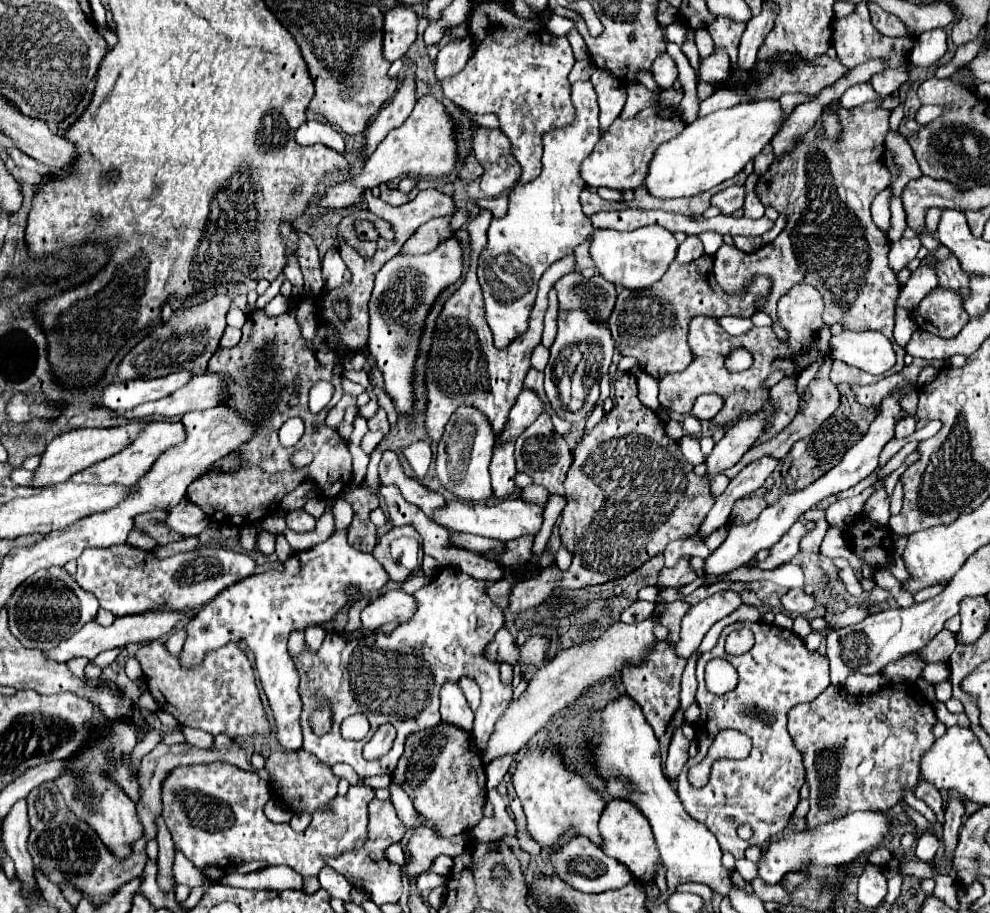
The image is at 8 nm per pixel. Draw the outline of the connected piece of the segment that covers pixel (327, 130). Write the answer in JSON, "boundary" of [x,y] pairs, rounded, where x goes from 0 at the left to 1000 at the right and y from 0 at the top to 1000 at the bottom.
{"boundary":[[[310,131],[308,136],[304,136],[298,145],[298,153],[300,158],[328,158],[332,160],[334,164],[340,164],[342,169],[346,169],[348,164],[348,156],[346,156],[346,149],[336,142],[332,136],[324,136],[320,131]]]}

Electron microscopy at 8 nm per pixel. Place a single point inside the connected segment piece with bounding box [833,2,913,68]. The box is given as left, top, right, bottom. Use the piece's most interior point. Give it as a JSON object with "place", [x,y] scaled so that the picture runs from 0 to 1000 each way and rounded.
{"place":[863,41]}

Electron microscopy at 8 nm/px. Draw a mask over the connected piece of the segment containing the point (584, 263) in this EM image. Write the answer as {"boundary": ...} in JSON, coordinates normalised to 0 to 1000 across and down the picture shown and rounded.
{"boundary":[[[589,265],[581,272],[581,280],[583,280],[583,298],[587,298],[589,294],[599,294],[601,287],[597,287],[597,278],[595,278],[595,269],[597,265]]]}

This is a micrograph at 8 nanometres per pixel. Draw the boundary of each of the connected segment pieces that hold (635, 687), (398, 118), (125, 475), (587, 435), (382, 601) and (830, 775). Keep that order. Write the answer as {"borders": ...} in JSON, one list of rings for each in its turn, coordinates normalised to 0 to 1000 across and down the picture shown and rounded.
{"borders":[[[[662,703],[662,708],[658,710],[658,714],[652,723],[647,723],[643,727],[635,727],[627,734],[627,745],[629,745],[633,760],[647,773],[647,778],[649,778],[654,791],[658,793],[658,797],[662,800],[664,808],[668,808],[672,804],[672,797],[674,797],[678,784],[686,775],[686,758],[688,758],[686,747],[688,747],[692,727],[694,725],[690,721],[682,719],[678,705]]],[[[411,68],[411,85],[407,88],[405,96],[401,99],[401,103],[397,105],[397,110],[383,120],[381,129],[375,134],[373,142],[369,145],[369,160],[365,162],[365,173],[373,173],[379,166],[379,160],[383,160],[383,156],[391,149],[393,142],[405,138],[411,127],[415,125],[417,116],[419,116],[419,85],[417,85],[419,72],[415,68]]],[[[153,462],[146,467],[146,471],[140,473],[140,480],[136,480],[136,484],[132,484],[128,491],[124,491],[120,497],[106,502],[86,515],[82,515],[80,519],[72,521],[72,528],[76,530],[124,530],[124,532],[134,532],[153,510],[155,506],[161,502],[163,495],[167,495],[169,491],[173,491],[175,486],[183,484],[187,480],[187,469],[183,462]]],[[[631,407],[619,418],[619,438],[619,449],[613,451],[601,469],[589,473],[587,482],[579,491],[579,508],[571,526],[573,554],[567,563],[565,583],[567,594],[579,607],[579,616],[573,624],[555,620],[540,631],[520,637],[514,653],[514,668],[518,673],[544,664],[563,644],[583,646],[591,642],[603,642],[623,635],[631,627],[643,624],[654,613],[670,605],[678,591],[702,587],[722,552],[716,526],[700,517],[700,510],[690,502],[686,486],[672,475],[672,462],[666,458],[666,453],[649,445],[643,436],[643,416],[639,410]]],[[[393,646],[367,666],[365,683],[371,690],[381,690],[391,681],[405,683],[417,675],[419,666],[421,662],[415,651],[409,651],[407,646]]],[[[914,747],[912,749],[896,749],[882,760],[868,760],[868,762],[858,760],[849,751],[835,751],[821,769],[805,771],[803,775],[799,775],[797,778],[797,804],[803,813],[803,817],[807,819],[807,824],[811,826],[811,835],[813,835],[813,843],[815,843],[815,857],[819,861],[819,874],[817,874],[819,887],[815,892],[815,905],[821,907],[821,905],[839,900],[843,896],[849,896],[849,894],[866,889],[866,887],[898,887],[900,883],[910,878],[910,863],[922,863],[928,854],[928,830],[944,813],[944,806],[940,802],[944,791],[946,791],[946,786],[944,786],[944,780],[942,780],[942,773],[938,771],[938,767],[932,762],[932,758],[924,749],[914,749]]]]}

